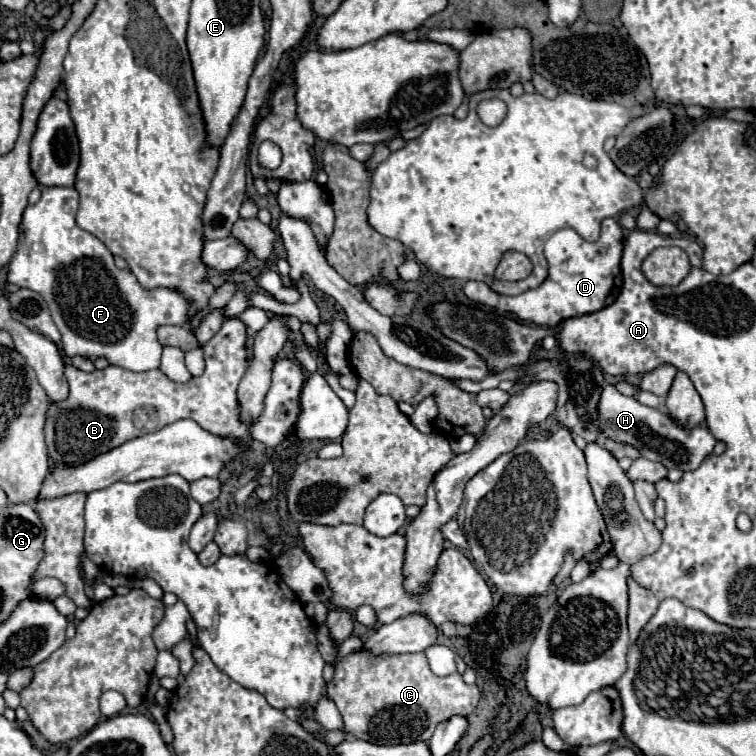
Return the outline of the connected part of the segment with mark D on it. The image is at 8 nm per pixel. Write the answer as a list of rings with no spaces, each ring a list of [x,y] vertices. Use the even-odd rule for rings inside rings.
[[[612,217],[602,219],[600,239],[594,243],[584,241],[574,229],[558,229],[550,235],[550,239],[544,245],[544,255],[548,261],[548,277],[540,287],[528,289],[526,293],[520,293],[516,297],[506,297],[494,293],[482,281],[468,281],[464,285],[464,293],[468,299],[476,303],[494,307],[498,311],[514,313],[522,321],[530,321],[540,327],[542,325],[556,327],[564,319],[596,313],[608,307],[618,297],[622,287],[622,273],[620,273],[622,239],[624,239],[622,227]]]

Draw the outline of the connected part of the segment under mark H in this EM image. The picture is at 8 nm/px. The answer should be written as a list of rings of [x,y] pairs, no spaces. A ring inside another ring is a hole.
[[[606,385],[600,393],[598,401],[598,427],[600,435],[612,439],[622,445],[632,445],[640,451],[642,457],[650,461],[662,463],[666,469],[680,469],[680,471],[694,471],[702,465],[702,461],[712,453],[716,439],[708,431],[706,425],[694,429],[678,427],[666,413],[646,407],[638,403],[634,397],[624,397],[614,389],[614,385]]]

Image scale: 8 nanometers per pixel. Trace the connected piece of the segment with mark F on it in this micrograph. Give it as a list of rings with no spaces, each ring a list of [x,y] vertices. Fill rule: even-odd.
[[[50,187],[50,189],[42,189],[42,199],[36,203],[36,205],[28,205],[24,215],[22,215],[22,221],[20,221],[20,239],[18,239],[18,251],[14,253],[10,265],[8,265],[8,281],[16,287],[26,287],[26,289],[32,289],[32,291],[38,291],[44,301],[48,303],[50,307],[50,313],[52,313],[52,319],[56,323],[56,327],[60,329],[62,333],[62,351],[66,357],[86,357],[90,361],[98,359],[98,357],[104,357],[108,359],[112,365],[118,365],[118,367],[124,367],[124,369],[130,369],[130,371],[150,371],[150,369],[158,369],[160,367],[160,355],[162,355],[162,345],[156,337],[156,329],[162,327],[162,325],[186,325],[188,321],[188,299],[174,291],[174,289],[164,289],[164,287],[156,287],[156,289],[144,289],[138,279],[134,277],[132,271],[122,271],[114,265],[114,255],[106,249],[106,245],[94,237],[92,233],[80,229],[76,225],[76,211],[78,211],[78,191],[74,187]]]

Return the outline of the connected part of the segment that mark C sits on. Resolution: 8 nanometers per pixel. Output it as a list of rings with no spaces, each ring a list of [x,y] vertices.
[[[358,651],[350,653],[346,661],[336,665],[334,677],[328,683],[328,697],[336,703],[338,711],[344,719],[344,729],[350,737],[364,739],[378,745],[398,745],[398,743],[416,743],[428,741],[438,723],[454,717],[454,715],[470,715],[478,705],[478,687],[466,685],[460,673],[438,677],[430,671],[424,653],[404,653],[404,655],[382,655],[374,657],[372,653]]]

